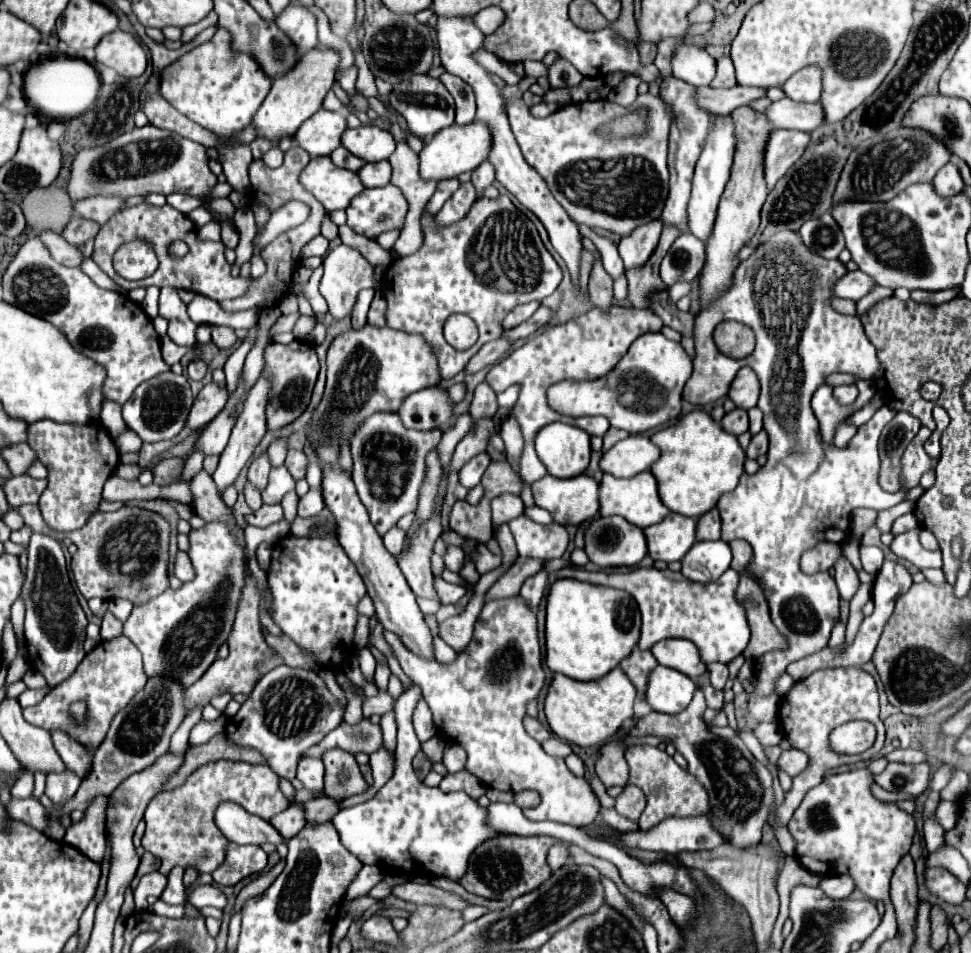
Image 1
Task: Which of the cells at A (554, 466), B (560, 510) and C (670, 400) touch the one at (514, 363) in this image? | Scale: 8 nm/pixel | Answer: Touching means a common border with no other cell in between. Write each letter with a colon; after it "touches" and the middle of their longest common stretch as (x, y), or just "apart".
A: touches (534, 444)
B: touches (539, 479)
C: touches (591, 380)

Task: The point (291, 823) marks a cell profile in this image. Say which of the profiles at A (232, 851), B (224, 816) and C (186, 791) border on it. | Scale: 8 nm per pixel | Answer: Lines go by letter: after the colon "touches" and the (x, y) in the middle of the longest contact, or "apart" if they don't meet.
A: apart
B: touches (276, 830)
C: touches (279, 812)

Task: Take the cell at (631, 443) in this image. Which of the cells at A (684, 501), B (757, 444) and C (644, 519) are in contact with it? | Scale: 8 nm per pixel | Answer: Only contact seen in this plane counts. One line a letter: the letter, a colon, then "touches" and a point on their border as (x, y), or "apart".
A: touches (659, 451)
B: apart
C: touches (625, 477)

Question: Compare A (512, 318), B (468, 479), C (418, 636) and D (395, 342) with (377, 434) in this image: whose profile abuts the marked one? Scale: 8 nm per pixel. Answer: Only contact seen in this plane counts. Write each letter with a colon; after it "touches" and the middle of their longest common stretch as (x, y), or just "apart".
A: apart
B: apart
C: touches (365, 507)
D: touches (364, 419)

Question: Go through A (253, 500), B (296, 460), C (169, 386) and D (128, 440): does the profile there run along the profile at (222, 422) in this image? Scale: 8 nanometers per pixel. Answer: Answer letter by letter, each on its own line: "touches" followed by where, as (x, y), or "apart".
A: apart
B: apart
C: apart
D: apart

